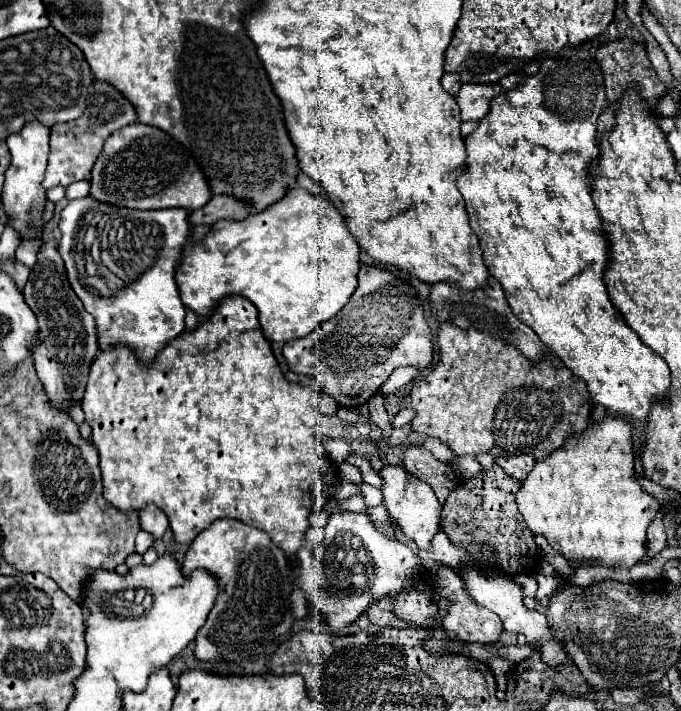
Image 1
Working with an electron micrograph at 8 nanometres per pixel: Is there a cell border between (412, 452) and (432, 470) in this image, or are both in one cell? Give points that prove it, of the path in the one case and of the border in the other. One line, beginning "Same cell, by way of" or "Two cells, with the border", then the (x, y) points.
Same cell, by way of (426, 458)

